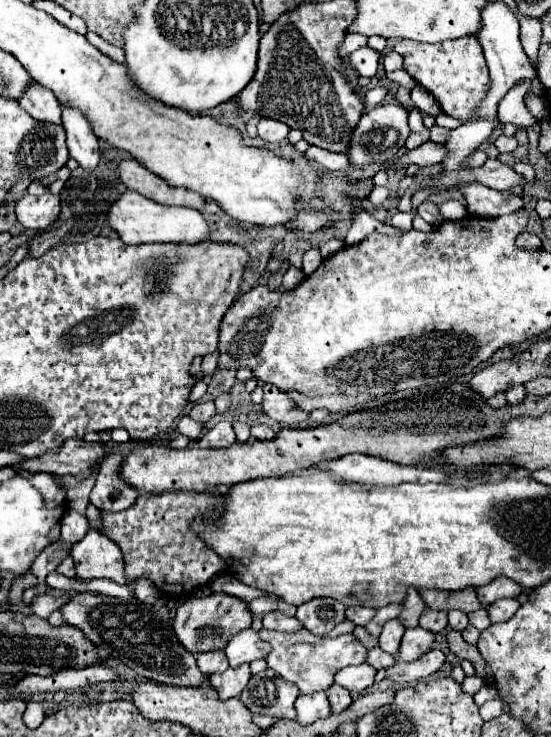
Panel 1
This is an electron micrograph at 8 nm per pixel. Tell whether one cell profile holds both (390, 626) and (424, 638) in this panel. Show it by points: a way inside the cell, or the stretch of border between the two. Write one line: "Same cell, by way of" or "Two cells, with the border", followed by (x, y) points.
Two cells, with the border (397, 656), (401, 644), (401, 639), (405, 634), (406, 628)

